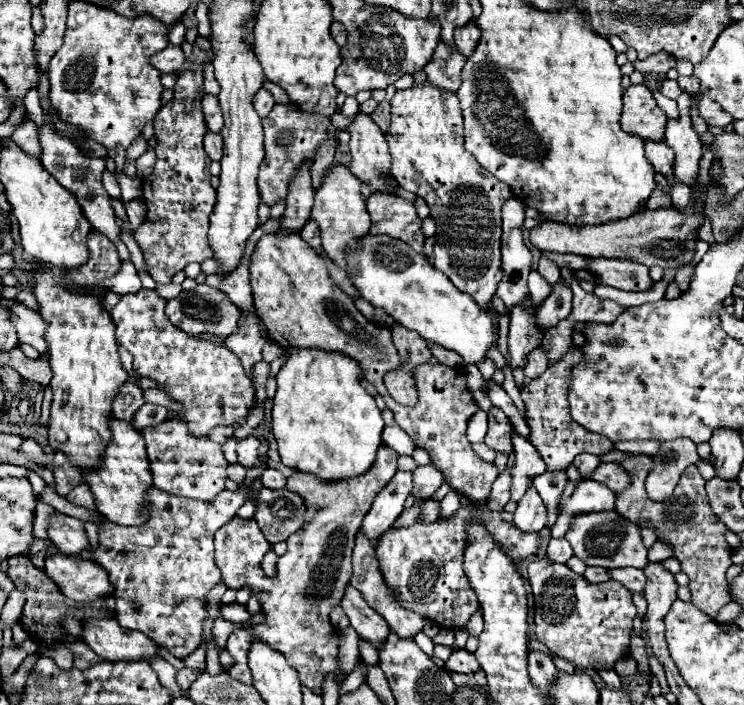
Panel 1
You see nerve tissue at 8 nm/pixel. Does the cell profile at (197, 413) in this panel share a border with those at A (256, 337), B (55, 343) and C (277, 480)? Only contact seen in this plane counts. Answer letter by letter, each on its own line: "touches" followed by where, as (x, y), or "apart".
A: touches (238, 360)
B: touches (114, 328)
C: apart

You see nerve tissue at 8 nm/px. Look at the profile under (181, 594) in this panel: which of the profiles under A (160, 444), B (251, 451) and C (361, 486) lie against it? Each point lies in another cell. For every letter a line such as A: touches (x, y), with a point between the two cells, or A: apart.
A: touches (187, 497)
B: touches (256, 459)
C: touches (213, 548)

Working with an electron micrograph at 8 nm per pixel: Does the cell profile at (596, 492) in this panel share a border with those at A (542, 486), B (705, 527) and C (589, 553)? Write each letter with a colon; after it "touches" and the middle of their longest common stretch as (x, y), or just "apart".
A: touches (557, 514)
B: touches (614, 501)
C: touches (586, 513)

